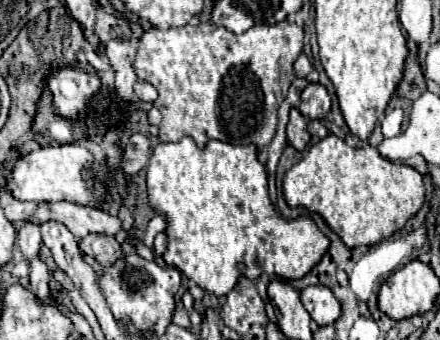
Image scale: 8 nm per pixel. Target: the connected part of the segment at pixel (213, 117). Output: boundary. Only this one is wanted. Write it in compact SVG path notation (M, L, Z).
M211 21L207 23L199 23L197 27L193 25L183 25L183 27L169 27L165 31L161 29L149 29L141 35L139 39L139 49L137 49L137 55L135 55L135 61L133 61L133 69L137 73L139 79L145 79L149 81L157 91L159 91L159 97L153 101L153 105L161 111L163 115L163 121L159 125L159 135L157 135L157 141L159 143L175 143L179 139L183 139L183 133L193 137L195 143L199 147L203 147L207 141L211 139L219 139L219 141L225 141L225 143L255 143L259 147L259 151L263 151L273 135L275 135L275 127L277 127L277 109L281 105L281 101L285 99L287 95L287 89L291 85L291 79L295 79L295 71L293 71L293 63L295 59L299 57L299 53L303 51L303 29L297 25L297 23L291 23L291 21L281 21L281 23L275 23L275 25L255 25L251 27L249 31L241 33L241 35L235 35L231 31L227 31L225 27L217 27L213 25Z

